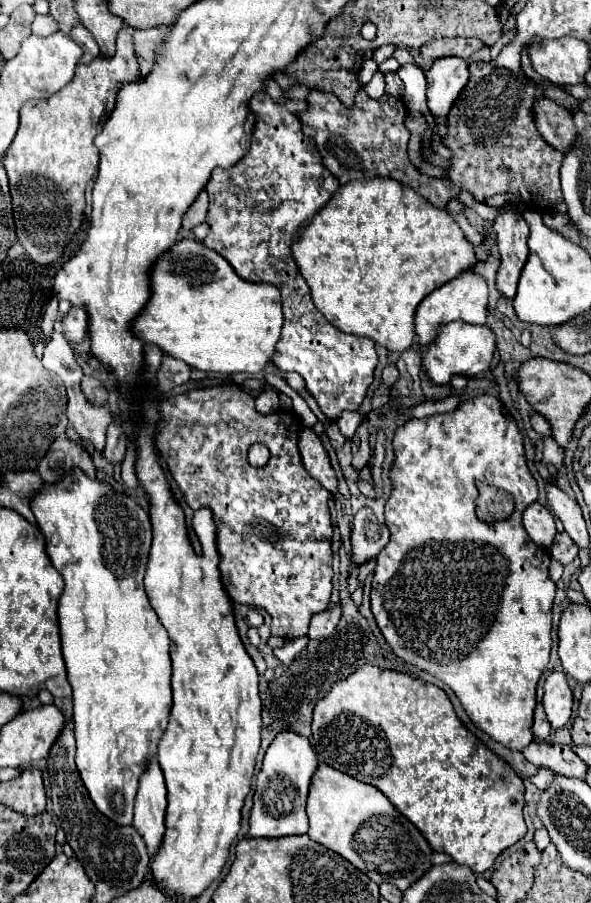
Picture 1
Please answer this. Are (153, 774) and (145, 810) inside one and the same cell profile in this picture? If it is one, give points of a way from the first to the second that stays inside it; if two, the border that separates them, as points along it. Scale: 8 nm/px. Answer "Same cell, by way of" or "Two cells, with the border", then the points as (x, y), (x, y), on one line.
Same cell, by way of (145, 805)

